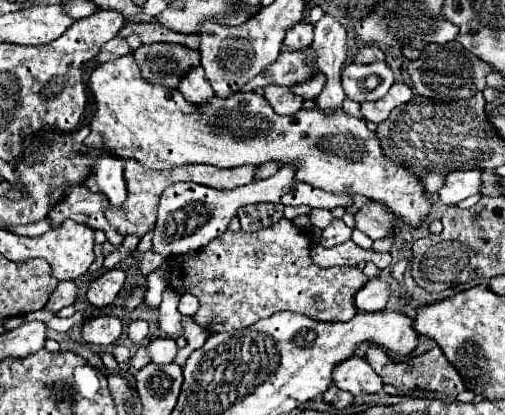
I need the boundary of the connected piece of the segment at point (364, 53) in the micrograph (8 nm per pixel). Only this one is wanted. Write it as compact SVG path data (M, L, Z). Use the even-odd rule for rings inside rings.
M376 44L364 46L354 54L356 64L370 64L370 62L380 62L380 60L386 60L386 54Z

